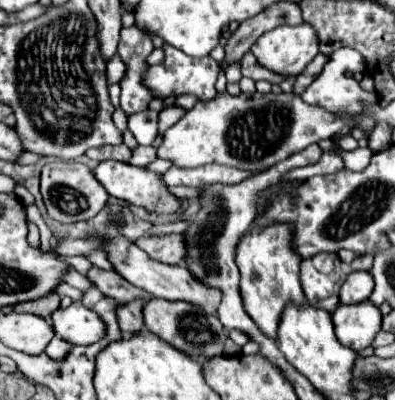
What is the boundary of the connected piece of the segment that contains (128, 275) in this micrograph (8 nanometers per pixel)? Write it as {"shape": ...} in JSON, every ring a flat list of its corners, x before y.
{"shape":[[116,237,116,239,108,239,108,245,104,247,104,251,108,253,114,271,118,271,124,279,128,279,132,285,148,291,154,297,162,297,162,299,170,299,170,301,186,301,192,305,202,307,208,315,216,315,216,309,220,305,222,299,222,291,202,283,194,277,194,273,186,267,186,265,168,265,168,263,160,263,156,259,152,259,150,255,146,255,146,251,142,251,140,247,136,247,132,241,128,241,126,237]]}

